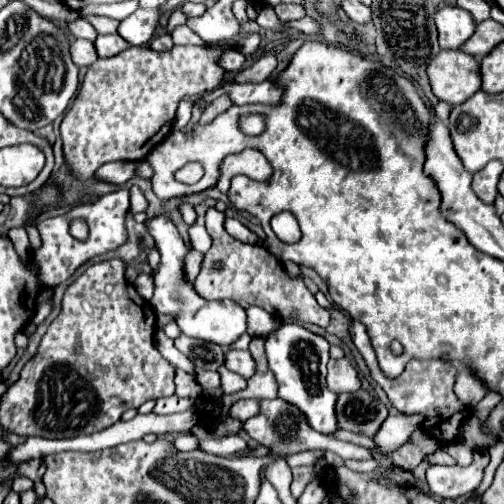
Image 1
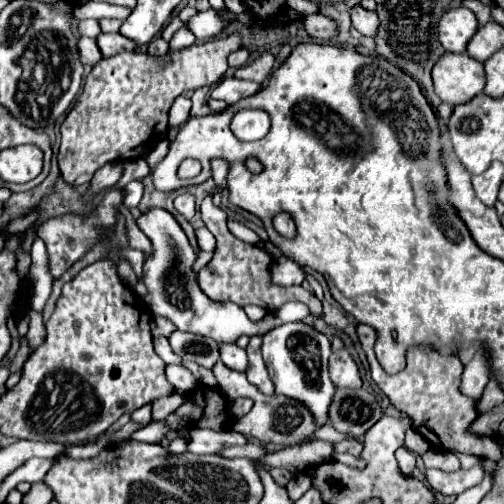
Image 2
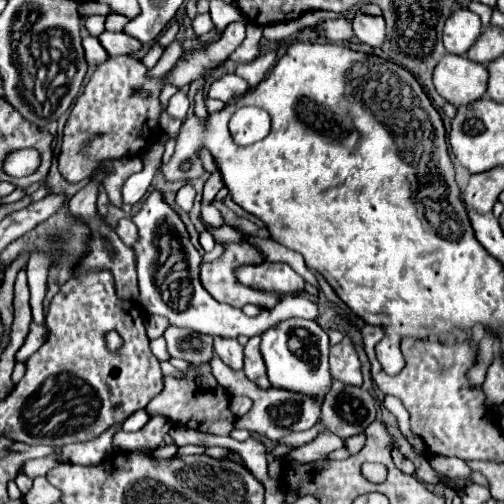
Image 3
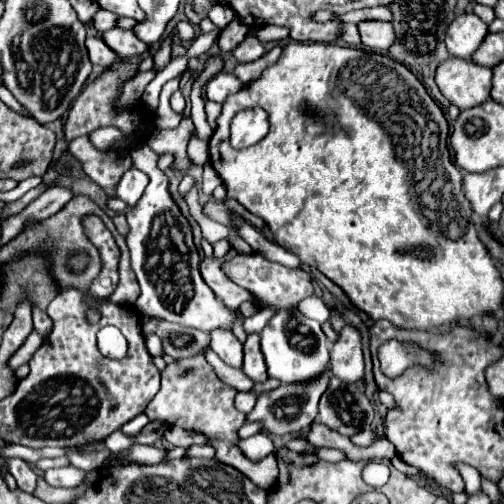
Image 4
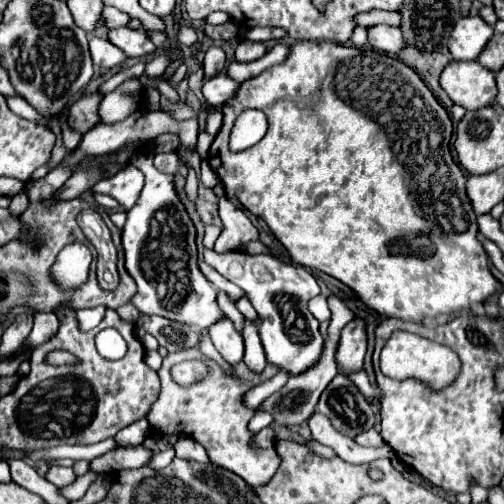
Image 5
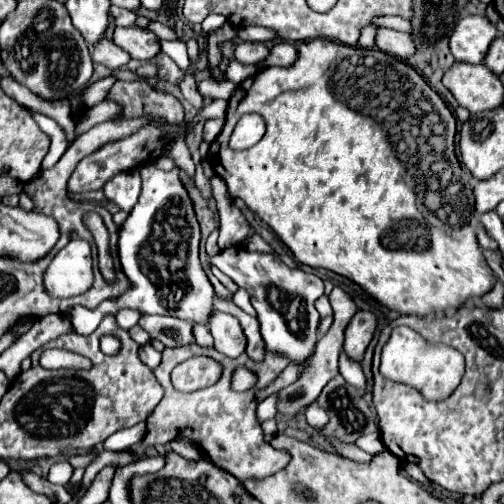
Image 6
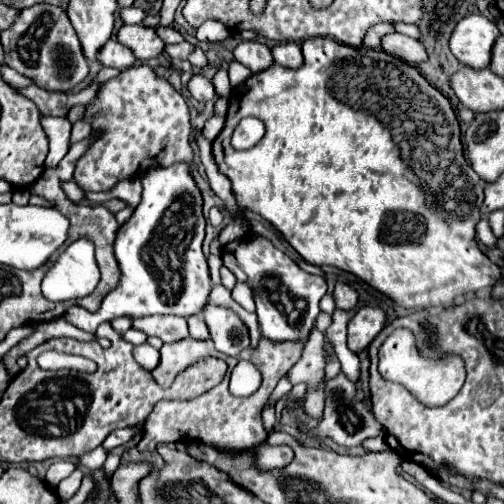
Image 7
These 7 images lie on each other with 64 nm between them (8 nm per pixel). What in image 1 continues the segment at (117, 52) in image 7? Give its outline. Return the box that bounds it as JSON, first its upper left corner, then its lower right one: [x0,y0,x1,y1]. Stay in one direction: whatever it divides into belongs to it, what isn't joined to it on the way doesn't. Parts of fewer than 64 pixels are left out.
[72,40,98,68]

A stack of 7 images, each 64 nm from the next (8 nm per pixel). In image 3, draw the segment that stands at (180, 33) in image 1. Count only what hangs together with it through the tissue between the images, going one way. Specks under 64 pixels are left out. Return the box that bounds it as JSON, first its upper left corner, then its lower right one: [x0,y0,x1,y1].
[146,42,182,78]

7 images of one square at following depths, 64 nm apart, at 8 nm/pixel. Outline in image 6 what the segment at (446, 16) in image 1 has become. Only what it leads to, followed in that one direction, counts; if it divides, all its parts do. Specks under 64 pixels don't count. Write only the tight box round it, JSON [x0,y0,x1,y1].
[450,16,496,64]

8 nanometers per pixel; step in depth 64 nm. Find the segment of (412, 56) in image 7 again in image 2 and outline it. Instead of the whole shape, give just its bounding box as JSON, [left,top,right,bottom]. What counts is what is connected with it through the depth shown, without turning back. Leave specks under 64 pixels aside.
[352,6,380,38]

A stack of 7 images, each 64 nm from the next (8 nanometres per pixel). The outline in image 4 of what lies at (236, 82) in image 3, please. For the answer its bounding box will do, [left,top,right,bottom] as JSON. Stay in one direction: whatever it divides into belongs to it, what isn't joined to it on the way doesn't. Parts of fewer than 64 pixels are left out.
[204,72,242,102]

